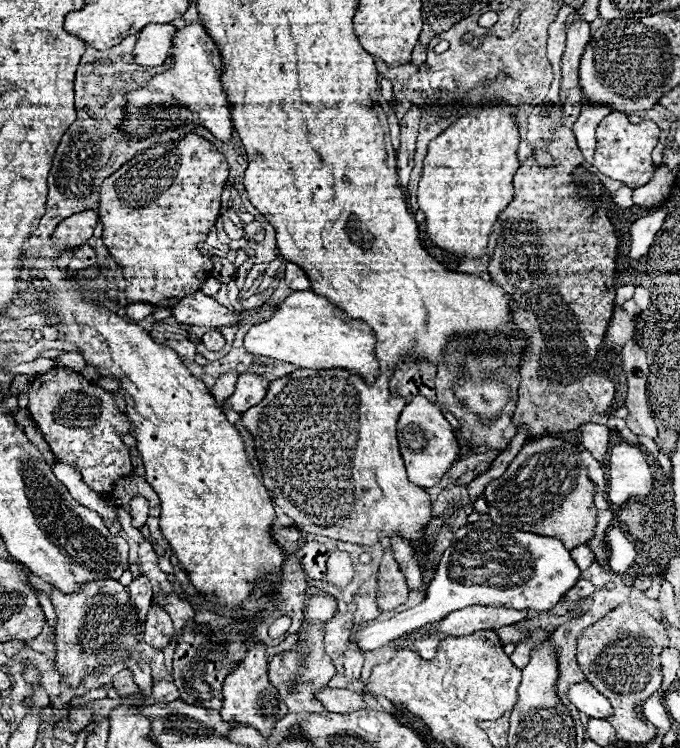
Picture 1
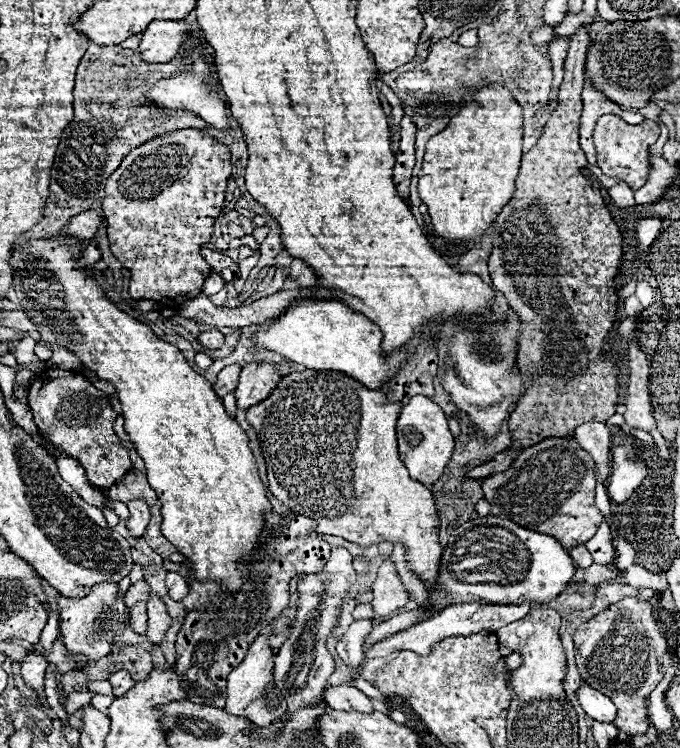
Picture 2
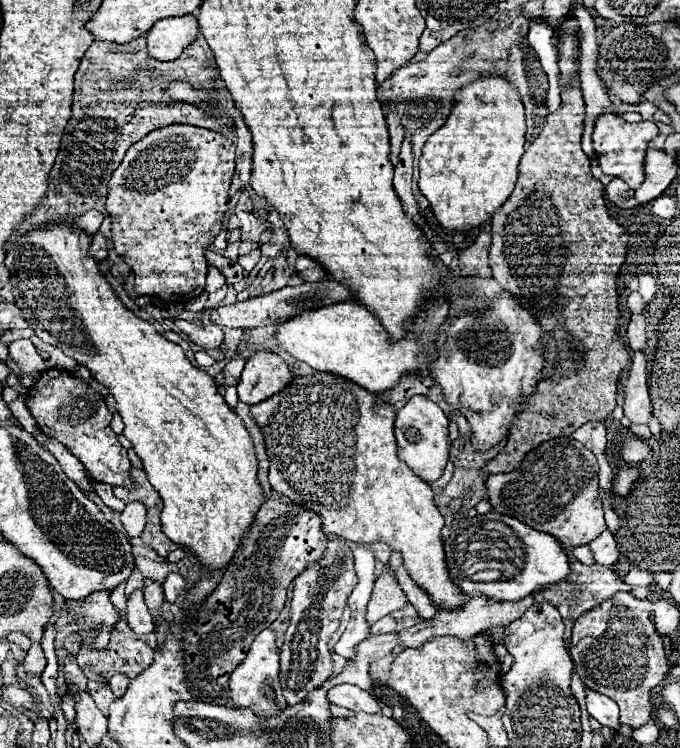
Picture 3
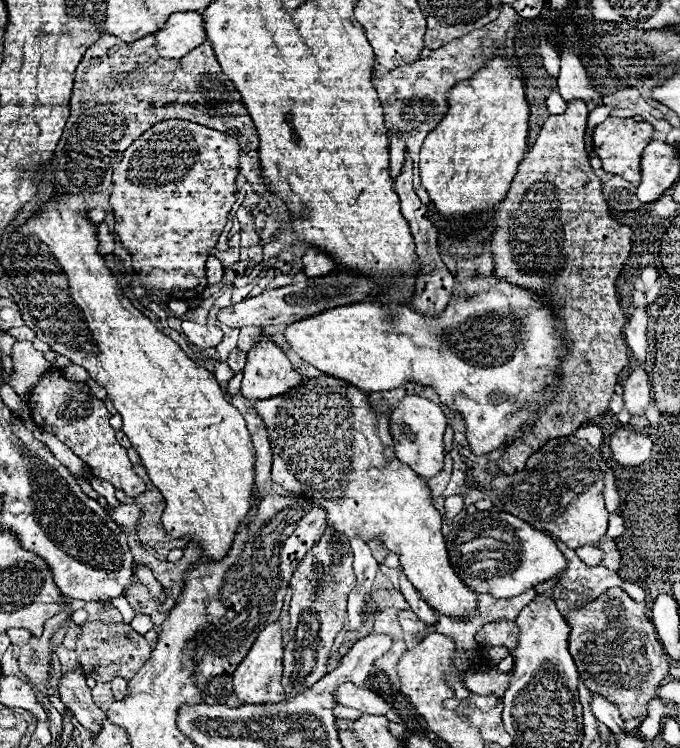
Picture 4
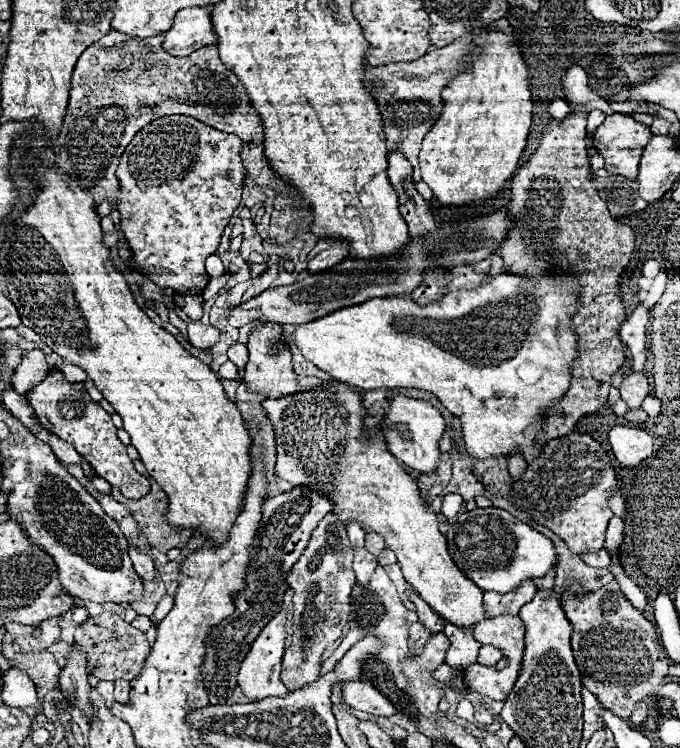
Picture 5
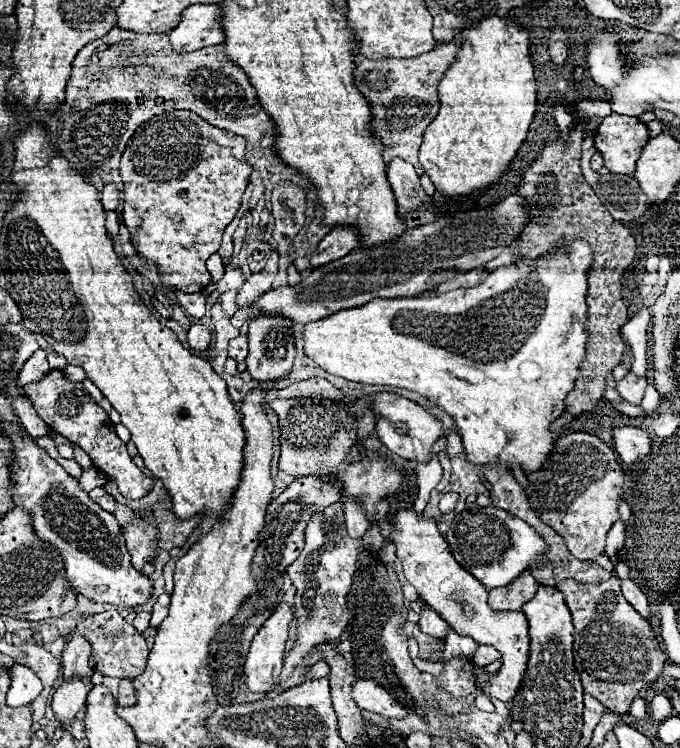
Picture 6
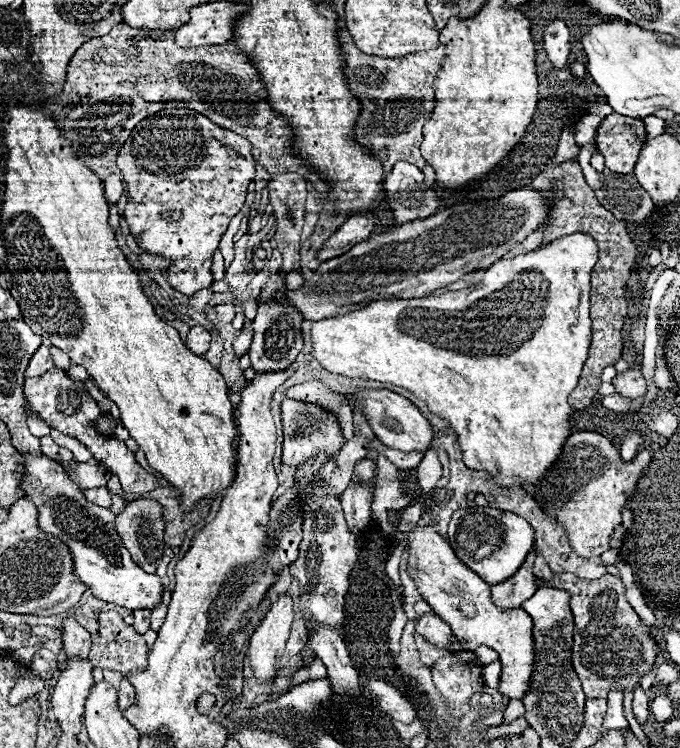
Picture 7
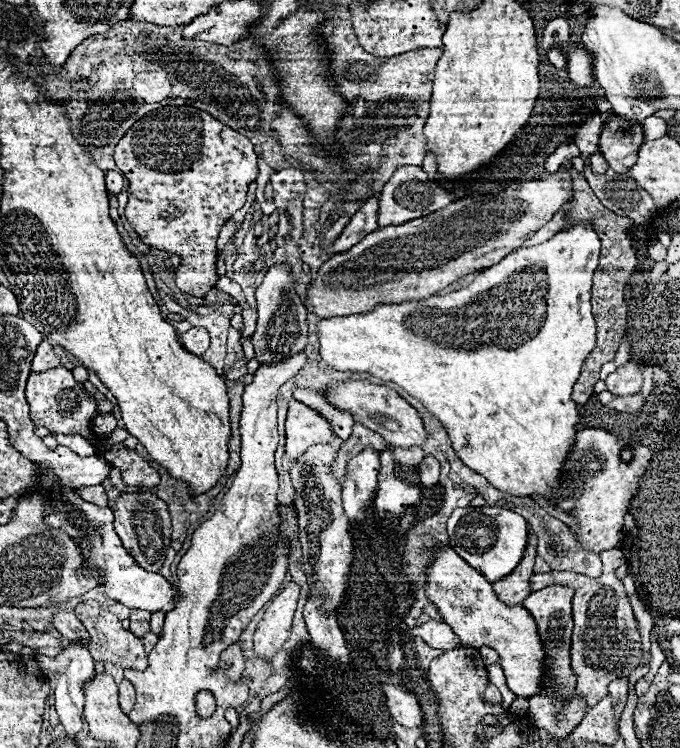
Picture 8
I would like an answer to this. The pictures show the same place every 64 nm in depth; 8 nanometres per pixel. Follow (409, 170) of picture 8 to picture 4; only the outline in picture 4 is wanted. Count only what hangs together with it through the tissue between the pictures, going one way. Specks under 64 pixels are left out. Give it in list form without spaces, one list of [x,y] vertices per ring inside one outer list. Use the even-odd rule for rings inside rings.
[[[392,132],[390,134],[390,174],[392,178],[398,176],[402,166],[404,166],[404,140],[400,138],[400,134]]]

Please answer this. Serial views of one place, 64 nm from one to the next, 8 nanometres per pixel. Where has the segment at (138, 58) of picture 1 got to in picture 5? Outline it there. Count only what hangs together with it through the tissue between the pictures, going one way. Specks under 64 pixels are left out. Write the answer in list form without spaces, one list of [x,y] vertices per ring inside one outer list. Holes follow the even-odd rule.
[[[184,8],[174,16],[174,24],[164,34],[162,48],[174,56],[186,56],[200,46],[216,44],[208,8]]]

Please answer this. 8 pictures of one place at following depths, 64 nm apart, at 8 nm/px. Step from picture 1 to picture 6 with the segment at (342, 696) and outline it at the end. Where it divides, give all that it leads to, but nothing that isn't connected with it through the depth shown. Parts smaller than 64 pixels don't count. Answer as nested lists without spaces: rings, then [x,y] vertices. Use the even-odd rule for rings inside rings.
[[[358,680],[352,686],[352,698],[358,708],[382,714],[386,718],[404,718],[408,714],[406,708],[402,708],[400,702],[396,702],[396,698],[374,680]]]

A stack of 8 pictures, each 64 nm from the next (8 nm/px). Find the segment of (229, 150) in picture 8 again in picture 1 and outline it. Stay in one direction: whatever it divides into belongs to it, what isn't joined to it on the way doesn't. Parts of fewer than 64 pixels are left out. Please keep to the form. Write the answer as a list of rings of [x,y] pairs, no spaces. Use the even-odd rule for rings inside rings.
[[[184,134],[184,140],[148,148],[124,164],[116,174],[106,178],[100,190],[98,216],[102,222],[102,240],[122,268],[126,280],[126,300],[130,304],[146,302],[160,308],[172,308],[182,296],[194,294],[202,288],[212,270],[210,256],[200,254],[196,248],[206,240],[214,222],[220,216],[220,196],[226,186],[228,164],[214,144],[196,134]]]

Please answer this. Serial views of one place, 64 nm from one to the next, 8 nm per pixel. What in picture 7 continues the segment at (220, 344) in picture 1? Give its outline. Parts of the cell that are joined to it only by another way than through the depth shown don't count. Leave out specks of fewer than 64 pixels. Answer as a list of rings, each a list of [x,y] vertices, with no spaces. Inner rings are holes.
[[[192,326],[186,338],[186,344],[194,354],[204,354],[210,346],[210,332],[204,326]]]

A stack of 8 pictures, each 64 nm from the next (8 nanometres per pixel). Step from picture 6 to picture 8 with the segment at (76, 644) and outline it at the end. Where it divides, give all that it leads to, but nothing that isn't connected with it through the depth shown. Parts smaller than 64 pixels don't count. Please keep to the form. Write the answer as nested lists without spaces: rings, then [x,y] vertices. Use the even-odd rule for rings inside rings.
[[[72,610],[54,612],[54,628],[70,644],[88,644],[90,642],[88,630],[82,626],[82,622],[76,618],[76,614]]]

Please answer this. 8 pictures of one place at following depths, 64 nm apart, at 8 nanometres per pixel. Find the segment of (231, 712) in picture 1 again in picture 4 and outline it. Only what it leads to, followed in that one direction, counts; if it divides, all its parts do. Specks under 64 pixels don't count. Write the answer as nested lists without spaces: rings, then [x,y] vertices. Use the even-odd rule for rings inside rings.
[[[280,622],[268,624],[254,640],[250,652],[242,660],[242,664],[232,674],[234,694],[244,704],[278,704],[286,700],[284,688],[280,684],[282,678],[282,634],[280,634]]]

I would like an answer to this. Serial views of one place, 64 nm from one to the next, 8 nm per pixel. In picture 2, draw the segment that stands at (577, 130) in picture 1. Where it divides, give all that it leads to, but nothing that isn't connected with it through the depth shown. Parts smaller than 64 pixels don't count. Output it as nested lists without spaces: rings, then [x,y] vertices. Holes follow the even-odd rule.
[[[590,82],[584,84],[582,100],[584,100],[584,112],[582,112],[582,118],[580,118],[580,148],[584,150],[588,162],[596,164],[596,150],[594,150],[594,142],[592,142],[592,130],[594,130],[600,116],[616,114],[632,125],[641,123],[644,117],[632,110],[624,110],[620,106],[616,106],[604,94],[594,90],[594,86]]]

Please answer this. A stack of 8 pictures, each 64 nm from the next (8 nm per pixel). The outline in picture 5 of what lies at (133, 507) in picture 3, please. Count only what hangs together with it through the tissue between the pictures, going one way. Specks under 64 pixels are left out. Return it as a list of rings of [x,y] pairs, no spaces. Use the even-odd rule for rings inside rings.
[[[100,494],[100,506],[106,510],[106,514],[110,514],[110,518],[114,518],[114,520],[122,520],[124,516],[130,516],[132,512],[124,506],[124,504],[120,504],[120,502],[116,502],[114,498],[110,498],[110,496],[106,496],[106,494]]]

